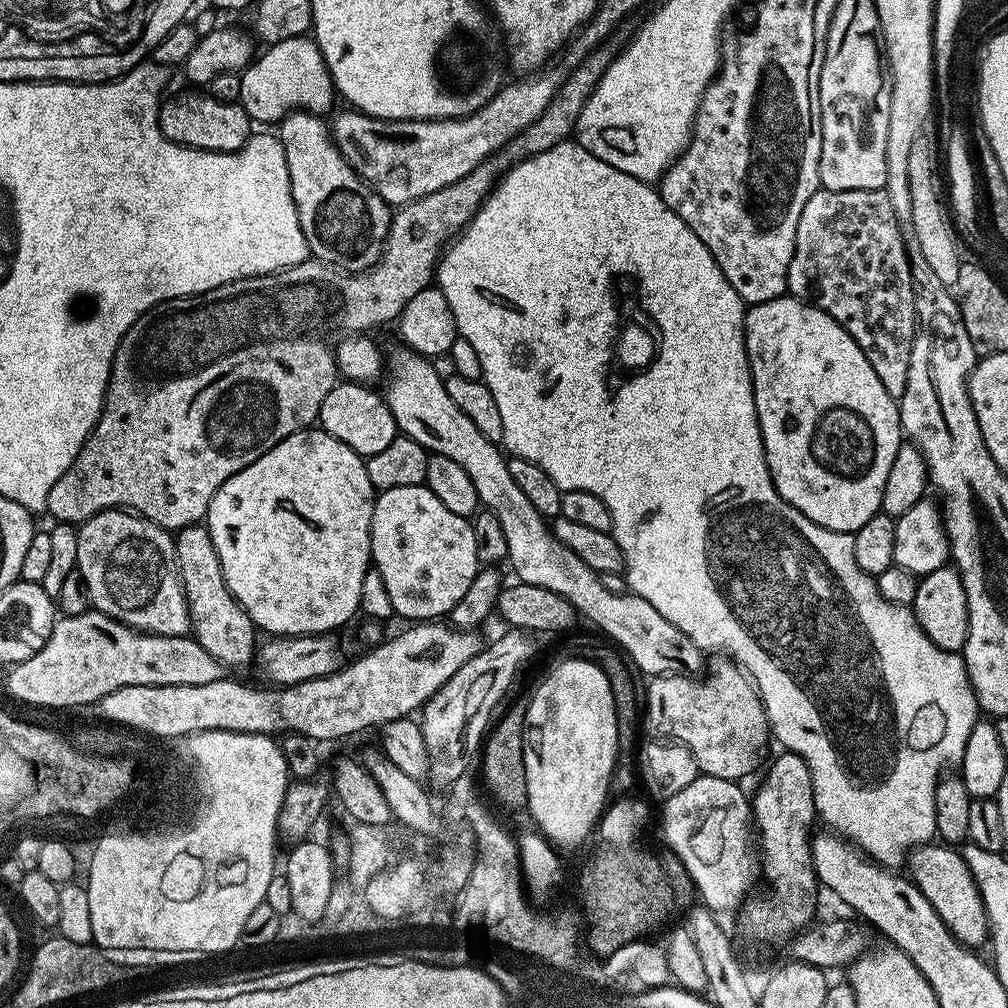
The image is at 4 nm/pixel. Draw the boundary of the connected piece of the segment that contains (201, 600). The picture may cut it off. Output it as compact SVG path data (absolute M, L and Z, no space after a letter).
M191 524L189 528L179 529L174 536L176 542L176 561L180 567L182 586L188 603L191 635L226 670L244 668L253 663L258 652L258 629L250 614L234 598L226 586L222 574L222 562L218 562L218 550L210 538L207 527Z

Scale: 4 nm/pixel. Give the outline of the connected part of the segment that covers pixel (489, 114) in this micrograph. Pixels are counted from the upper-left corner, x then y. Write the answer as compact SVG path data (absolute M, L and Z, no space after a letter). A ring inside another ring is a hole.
M551 68L539 74L525 75L520 78L524 80L518 81L517 84L505 83L500 89L500 95L494 97L486 107L472 116L461 116L458 120L375 120L365 112L347 110L348 112L338 113L337 111L331 117L333 120L330 120L332 140L336 143L336 148L345 162L389 206L408 204L411 200L417 200L426 194L434 194L434 190L442 190L458 182L458 178L466 178L470 170L477 168L493 152L500 151L518 134L522 134L522 130L530 126L530 122L540 117L546 110L546 106L550 106L550 102L556 97L566 79L565 69Z

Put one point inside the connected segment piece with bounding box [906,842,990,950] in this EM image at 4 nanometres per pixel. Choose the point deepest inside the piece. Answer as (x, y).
(940, 871)

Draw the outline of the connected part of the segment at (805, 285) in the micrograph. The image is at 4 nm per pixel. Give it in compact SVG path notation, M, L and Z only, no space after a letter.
M821 187L819 192L812 195L810 202L806 202L806 206L802 206L802 218L798 218L798 226L796 227L794 254L788 267L788 292L796 299L805 300L808 304L813 304L818 310L830 314L830 318L834 318L834 322L838 322L847 330L850 338L854 338L854 342L858 342L862 354L866 354L870 366L874 366L874 374L878 374L878 378L882 378L882 386L886 386L886 394L890 394L893 398L900 397L906 390L906 378L910 374L912 343L916 337L918 327L916 289L912 287L910 252L909 249L904 249L904 240L900 237L900 228L902 228L901 221L896 219L894 210L890 206L890 198L884 188L875 188L874 190L830 190Z

